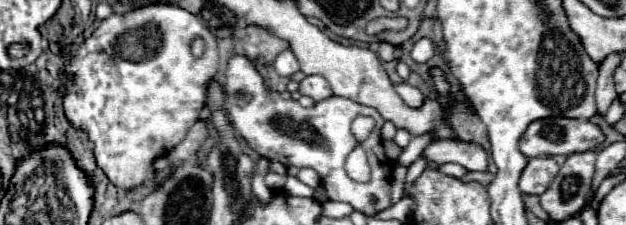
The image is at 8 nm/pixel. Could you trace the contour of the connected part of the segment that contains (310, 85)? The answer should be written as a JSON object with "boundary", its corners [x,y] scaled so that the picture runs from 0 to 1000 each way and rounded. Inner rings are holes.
{"boundary":[[[489,338],[479,364],[479,418],[489,418],[489,427],[502,436],[505,453],[514,453],[514,444],[521,444],[530,418],[530,400],[527,400],[527,382],[524,382],[524,364],[518,347]]]}

